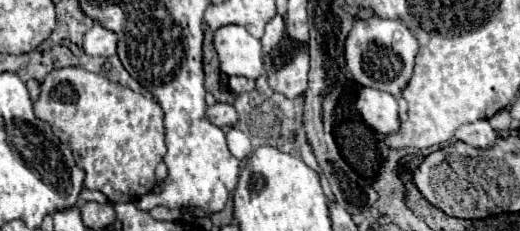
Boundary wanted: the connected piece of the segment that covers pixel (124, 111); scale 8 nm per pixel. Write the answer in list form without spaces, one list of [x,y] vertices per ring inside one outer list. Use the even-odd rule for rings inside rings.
[[[58,68],[50,72],[40,84],[40,96],[34,102],[36,118],[48,122],[54,134],[72,150],[76,164],[86,172],[84,186],[88,190],[100,190],[114,202],[136,202],[156,186],[154,168],[166,154],[164,144],[164,110],[156,100],[144,98],[126,86],[114,84],[104,76],[88,72],[84,68]]]

